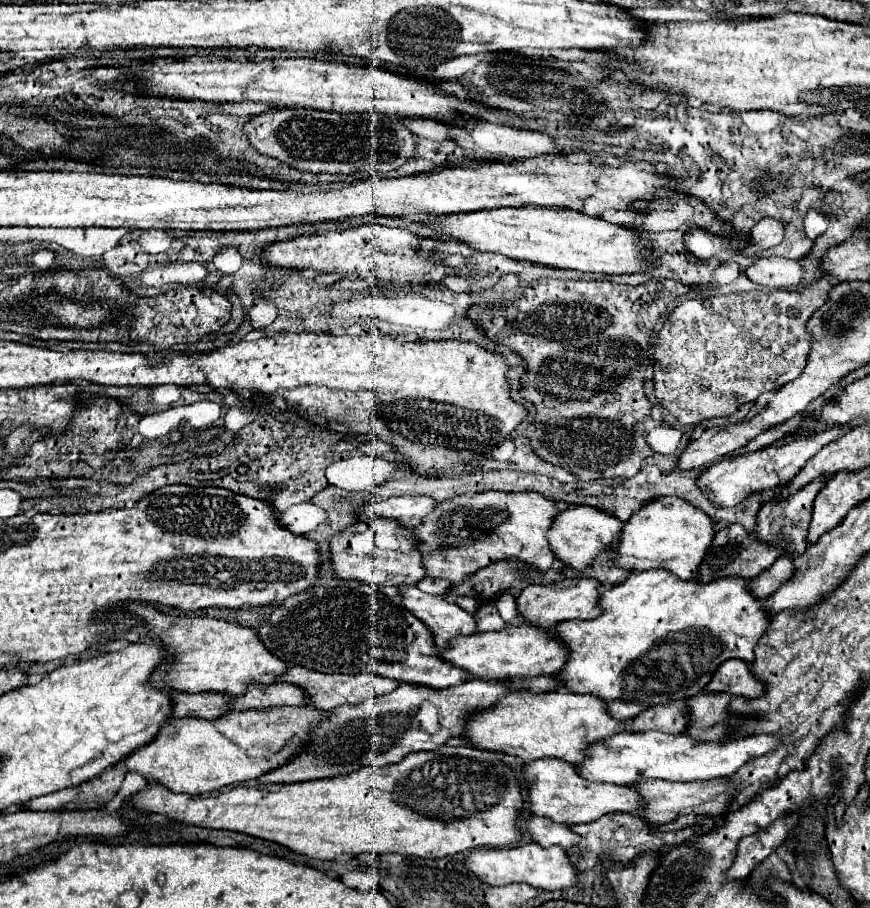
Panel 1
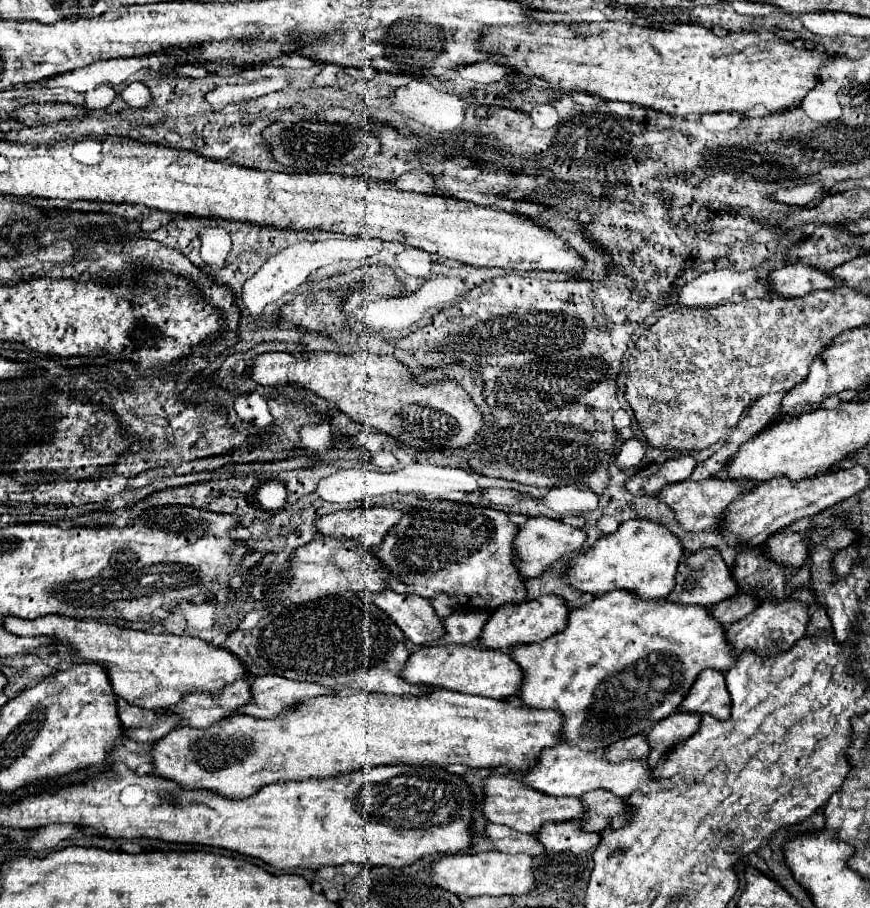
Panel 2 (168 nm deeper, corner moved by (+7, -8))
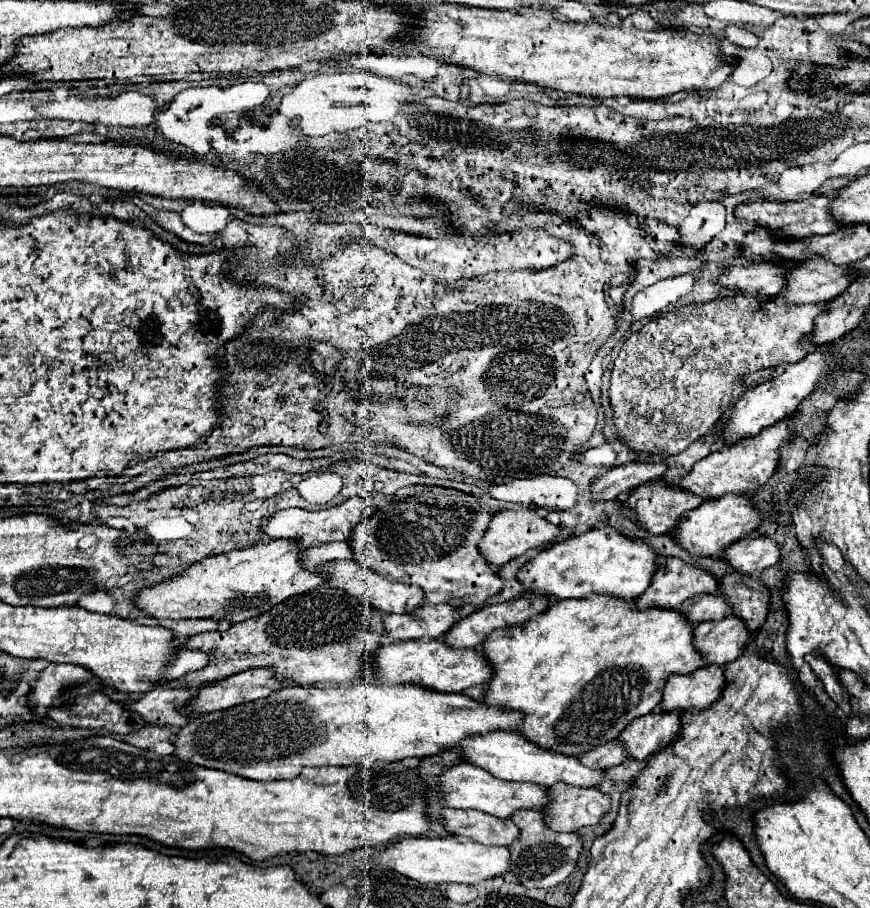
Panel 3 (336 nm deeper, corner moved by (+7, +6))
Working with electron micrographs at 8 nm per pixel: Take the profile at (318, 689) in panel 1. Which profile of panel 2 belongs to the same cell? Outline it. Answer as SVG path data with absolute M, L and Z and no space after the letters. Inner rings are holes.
M263 675L251 679L251 703L243 705L237 713L271 719L281 711L319 695L329 695L329 689L317 683L301 683L283 679L281 675Z

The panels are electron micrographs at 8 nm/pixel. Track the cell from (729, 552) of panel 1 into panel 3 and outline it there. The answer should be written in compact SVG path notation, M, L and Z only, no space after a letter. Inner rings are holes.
M669 557L655 573L651 585L637 599L637 607L679 607L685 599L709 593L719 593L717 577L697 565L689 565L679 557Z

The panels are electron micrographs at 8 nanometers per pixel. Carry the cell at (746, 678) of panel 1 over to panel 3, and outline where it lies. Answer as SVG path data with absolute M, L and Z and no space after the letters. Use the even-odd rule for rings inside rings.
M705 665L687 675L671 675L663 689L661 709L705 709L721 697L723 689L725 677L719 665Z

